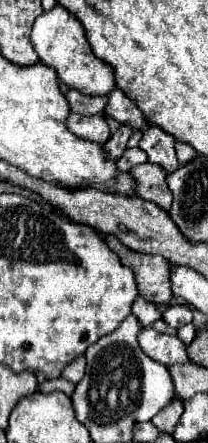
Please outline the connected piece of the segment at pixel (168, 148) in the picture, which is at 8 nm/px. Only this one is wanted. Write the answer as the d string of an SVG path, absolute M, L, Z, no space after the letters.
M152 125L144 133L144 137L140 139L140 149L146 151L150 163L158 163L168 173L172 173L180 167L178 159L176 159L176 153L174 153L174 143L176 143L176 139L170 133L166 133L164 129Z

